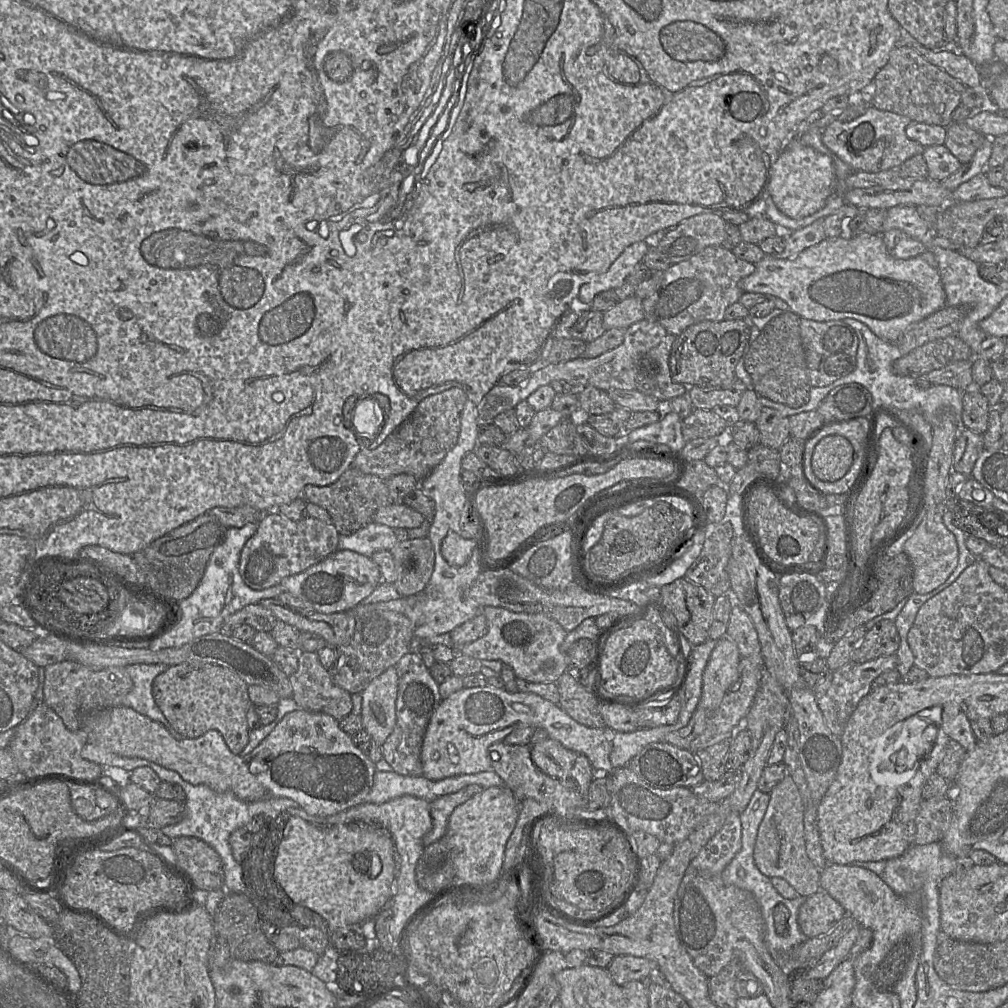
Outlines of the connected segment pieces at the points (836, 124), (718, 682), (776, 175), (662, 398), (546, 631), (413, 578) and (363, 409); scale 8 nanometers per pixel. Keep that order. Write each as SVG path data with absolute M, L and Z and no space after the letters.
M869 106L861 116L851 121L834 121L826 126L822 130L822 142L831 152L848 164L852 171L879 172L899 168L908 158L921 154L924 148L919 142L907 137L905 129L911 122L912 120L906 116Z
M725 636L717 641L707 665L702 675L702 693L697 707L688 724L676 731L670 732L662 742L670 743L678 748L688 749L691 742L701 735L707 724L707 719L712 716L719 707L725 693L732 684L738 679L738 666L741 659L737 644L729 637Z
M798 135L791 138L772 166L767 194L784 215L800 219L816 213L833 197L835 166L832 159L810 146L802 144Z
M667 333L637 365L636 389L654 397L663 405L675 397L686 394L686 386L674 382L671 378L669 356L675 338L676 336Z
M501 607L481 609L488 631L481 638L464 645L457 653L477 660L495 660L509 665L515 676L532 683L556 682L569 670L567 655L560 651L567 632L543 613L516 613Z
M428 537L398 541L390 550L397 573L394 587L402 597L424 590L435 566L435 552Z
M388 397L362 399L353 414L354 431L364 440L372 441L385 426L389 414Z

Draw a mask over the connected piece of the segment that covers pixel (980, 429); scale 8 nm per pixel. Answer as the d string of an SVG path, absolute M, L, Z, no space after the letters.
M974 387L963 392L961 420L963 427L983 435L988 427L989 411L992 407L979 388Z

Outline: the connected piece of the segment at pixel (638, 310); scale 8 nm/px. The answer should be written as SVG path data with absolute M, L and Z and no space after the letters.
M633 295L620 300L616 305L603 312L603 326L605 330L628 328L644 318L643 299Z

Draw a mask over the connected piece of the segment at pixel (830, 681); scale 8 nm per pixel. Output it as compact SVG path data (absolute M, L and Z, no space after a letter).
M896 654L880 656L864 663L849 661L840 668L829 671L821 681L818 681L811 688L822 711L826 725L835 736L840 737L843 734L847 721L859 701L872 689L873 680L885 671L896 669L896 666Z

